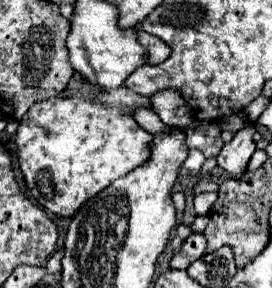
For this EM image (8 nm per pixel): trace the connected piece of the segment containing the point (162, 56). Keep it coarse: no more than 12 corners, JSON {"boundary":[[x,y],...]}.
{"boundary":[[137,28],[147,64],[161,64],[171,50],[157,36]]}

